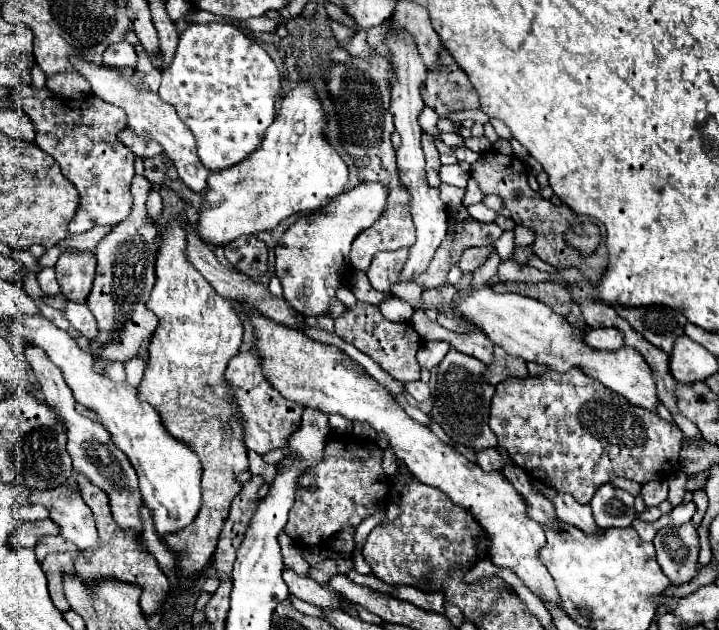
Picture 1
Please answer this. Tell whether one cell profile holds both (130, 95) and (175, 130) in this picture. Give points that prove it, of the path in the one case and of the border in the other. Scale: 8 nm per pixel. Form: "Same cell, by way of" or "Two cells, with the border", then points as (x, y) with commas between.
Same cell, by way of (177, 128)

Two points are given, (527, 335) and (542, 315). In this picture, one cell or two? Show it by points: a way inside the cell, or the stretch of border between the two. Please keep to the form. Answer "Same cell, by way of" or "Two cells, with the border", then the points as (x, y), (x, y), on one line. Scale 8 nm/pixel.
Same cell, by way of (517, 333)

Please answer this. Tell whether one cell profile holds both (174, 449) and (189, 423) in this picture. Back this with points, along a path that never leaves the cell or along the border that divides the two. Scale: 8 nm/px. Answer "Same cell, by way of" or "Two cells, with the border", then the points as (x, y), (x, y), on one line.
Two cells, with the border (140, 400), (154, 406), (160, 412), (168, 432), (174, 438), (186, 442), (200, 457), (203, 468), (201, 479), (202, 497)

